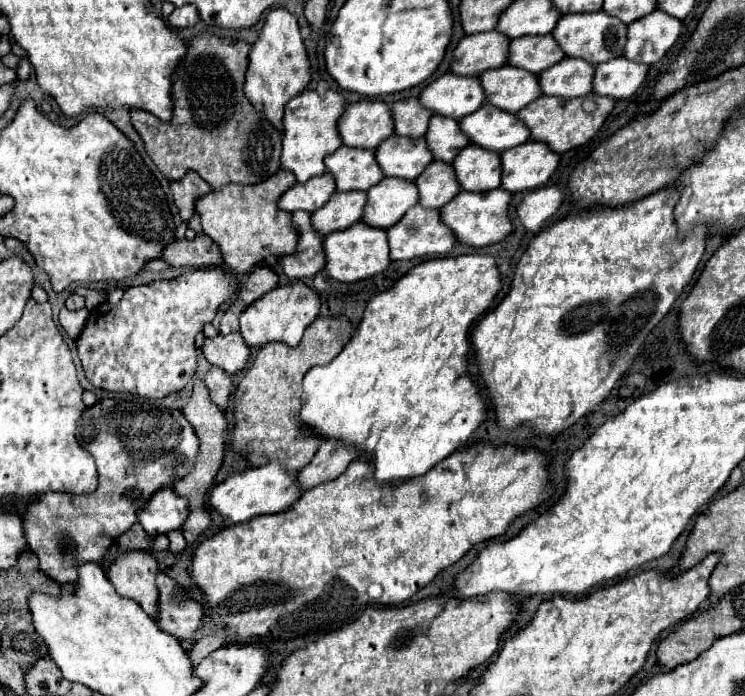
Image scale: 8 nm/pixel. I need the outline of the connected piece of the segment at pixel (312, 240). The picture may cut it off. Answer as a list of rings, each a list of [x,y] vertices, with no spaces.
[[[299,210],[293,214],[293,224],[299,230],[299,246],[295,254],[281,258],[281,268],[287,278],[309,278],[323,268],[323,238],[311,226],[311,214]]]

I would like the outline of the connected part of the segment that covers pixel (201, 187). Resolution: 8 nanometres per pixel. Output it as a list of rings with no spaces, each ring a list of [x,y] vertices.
[[[187,172],[183,180],[171,182],[171,190],[181,218],[189,220],[195,214],[195,202],[199,200],[199,196],[209,194],[211,186],[197,172]]]

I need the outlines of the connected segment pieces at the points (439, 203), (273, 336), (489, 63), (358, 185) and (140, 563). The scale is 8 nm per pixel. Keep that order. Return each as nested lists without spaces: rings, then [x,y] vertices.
[[[433,162],[417,180],[419,204],[425,208],[443,208],[455,194],[459,194],[459,182],[455,182],[455,170],[447,162]]]
[[[291,282],[287,286],[277,286],[259,300],[255,300],[241,314],[241,334],[247,346],[263,346],[267,342],[285,342],[289,346],[297,346],[303,338],[305,328],[317,318],[321,308],[321,298],[315,290],[305,286],[303,282]]]
[[[497,30],[465,36],[453,52],[451,72],[459,76],[479,76],[485,70],[505,66],[507,42],[511,40],[503,38]]]
[[[341,146],[333,154],[325,158],[327,172],[335,176],[337,190],[369,190],[381,178],[385,178],[383,170],[375,162],[375,150],[359,150]]]
[[[123,552],[109,566],[109,580],[117,594],[135,600],[157,622],[157,596],[155,574],[159,572],[157,560],[147,552]]]

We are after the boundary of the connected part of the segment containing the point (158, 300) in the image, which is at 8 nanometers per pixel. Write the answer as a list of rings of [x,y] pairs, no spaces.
[[[211,266],[189,270],[173,280],[127,288],[119,304],[95,306],[77,338],[87,380],[101,390],[153,400],[183,390],[197,372],[195,336],[237,292],[239,284],[229,270]]]

